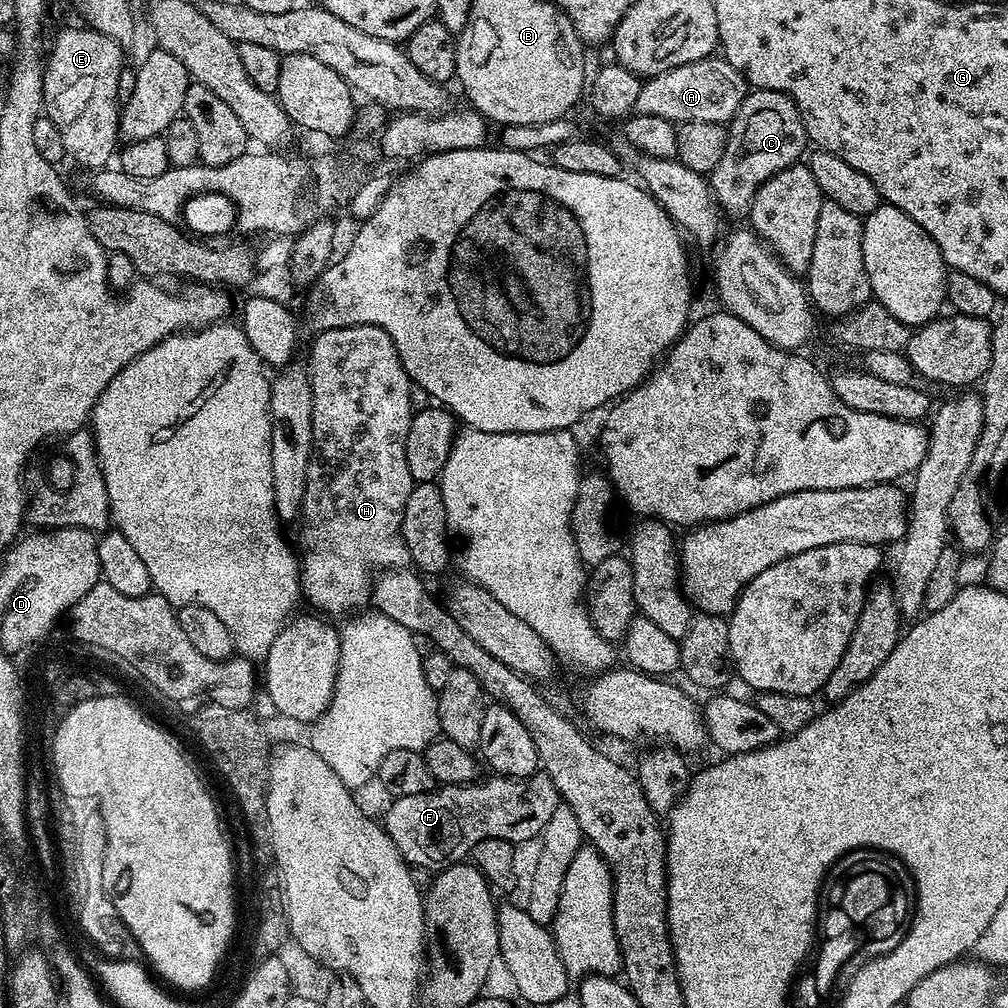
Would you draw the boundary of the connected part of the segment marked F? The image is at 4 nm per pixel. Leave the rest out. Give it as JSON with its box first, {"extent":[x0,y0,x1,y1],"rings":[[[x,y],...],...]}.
{"extent":[382,770,562,869],"rings":[[[537,770],[533,776],[489,777],[470,784],[436,786],[430,792],[398,796],[391,801],[382,827],[408,865],[417,869],[448,868],[467,861],[482,838],[502,838],[515,845],[541,835],[555,808],[562,803],[560,791],[550,777],[543,770]]]}

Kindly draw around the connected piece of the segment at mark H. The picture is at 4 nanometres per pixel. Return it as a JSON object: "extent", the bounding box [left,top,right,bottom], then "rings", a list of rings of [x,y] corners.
{"extent":[298,324,414,618],"rings":[[[359,324],[353,328],[320,330],[315,335],[316,341],[312,344],[312,353],[306,357],[308,377],[312,387],[312,421],[314,422],[312,433],[314,434],[314,442],[312,443],[310,462],[306,470],[306,494],[304,495],[302,520],[303,523],[308,523],[308,529],[304,532],[304,553],[301,551],[298,556],[300,590],[303,599],[305,601],[309,600],[317,608],[313,608],[317,613],[327,614],[329,617],[340,616],[339,618],[344,618],[349,614],[359,613],[369,607],[374,573],[377,570],[404,570],[412,564],[410,550],[407,549],[406,540],[403,537],[403,511],[414,485],[410,474],[410,466],[406,462],[406,434],[410,434],[410,422],[414,415],[411,406],[411,390],[414,385],[412,379],[406,374],[406,370],[402,366],[402,358],[398,358],[398,350],[394,346],[390,334],[386,334],[386,330],[382,330],[378,326]]]}

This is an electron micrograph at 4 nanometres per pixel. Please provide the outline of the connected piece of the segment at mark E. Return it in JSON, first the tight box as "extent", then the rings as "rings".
{"extent":[43,26,126,170],"rings":[[[80,26],[82,28],[64,28],[56,36],[56,41],[51,41],[50,51],[46,56],[44,65],[44,111],[43,115],[50,118],[50,122],[54,122],[54,126],[58,126],[58,130],[62,133],[62,146],[64,147],[64,155],[70,161],[77,160],[82,167],[87,170],[99,170],[107,168],[113,163],[114,157],[118,152],[118,141],[120,140],[120,109],[122,105],[117,101],[118,98],[118,76],[119,72],[126,67],[124,60],[125,49],[118,42],[114,42],[114,38],[110,38],[106,34],[93,30],[88,26]]]}

